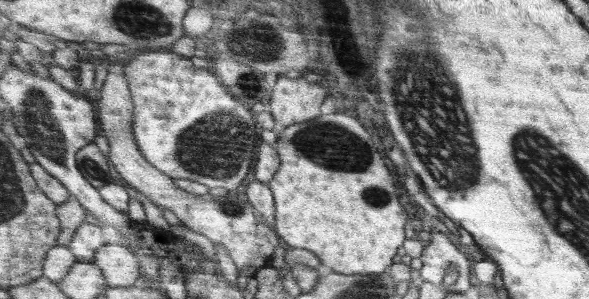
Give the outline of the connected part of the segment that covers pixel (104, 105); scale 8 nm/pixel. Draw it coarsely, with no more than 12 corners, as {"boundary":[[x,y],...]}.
{"boundary":[[109,65],[101,133],[121,181],[228,250],[239,270],[282,245],[254,208],[192,194],[144,156],[124,67]]}

